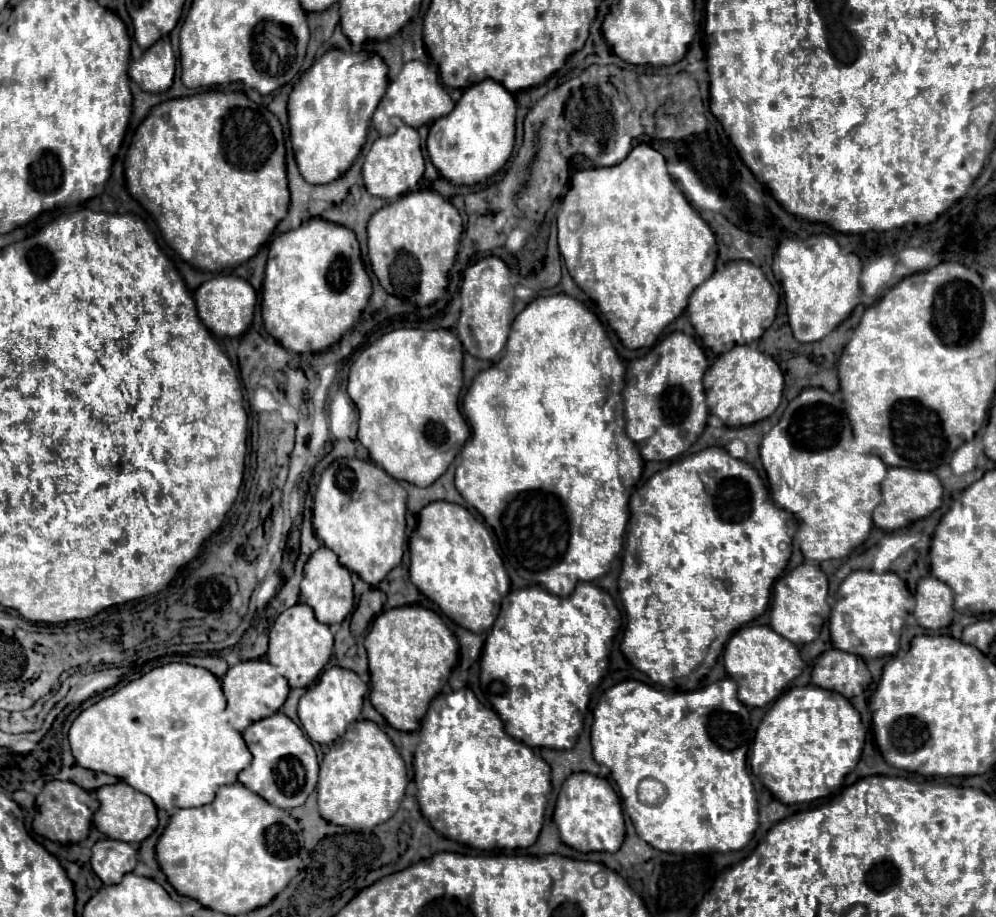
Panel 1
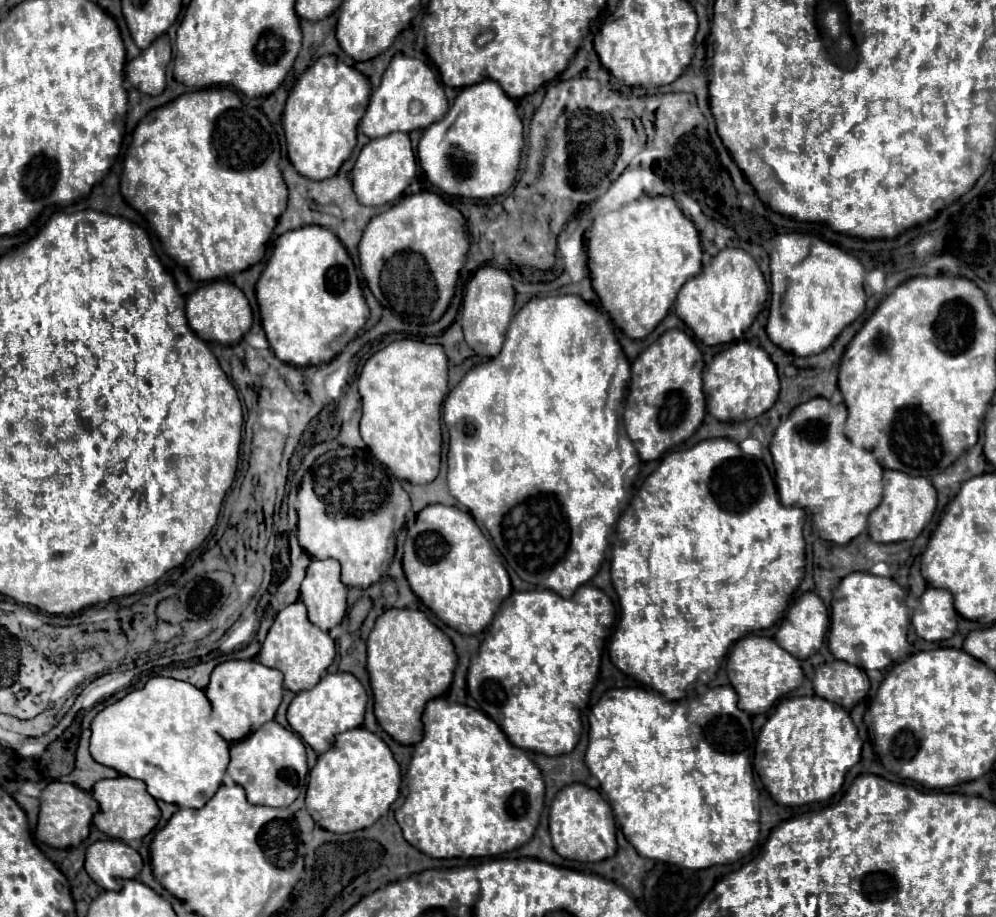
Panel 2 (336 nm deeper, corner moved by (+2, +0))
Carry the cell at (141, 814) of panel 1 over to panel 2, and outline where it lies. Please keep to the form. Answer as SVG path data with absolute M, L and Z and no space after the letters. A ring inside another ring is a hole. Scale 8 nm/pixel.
M119 776L113 780L99 780L91 790L93 798L99 802L99 812L93 816L93 824L105 832L109 838L117 840L135 840L147 836L159 822L161 812L153 796L147 794L145 784L141 780L133 780L129 776Z

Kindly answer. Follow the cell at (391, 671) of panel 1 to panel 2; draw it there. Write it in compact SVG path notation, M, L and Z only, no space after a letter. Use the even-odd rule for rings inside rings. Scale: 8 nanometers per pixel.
M385 610L367 638L367 672L375 698L375 716L381 728L399 744L417 744L423 738L421 714L429 700L446 695L455 670L453 642L421 610Z

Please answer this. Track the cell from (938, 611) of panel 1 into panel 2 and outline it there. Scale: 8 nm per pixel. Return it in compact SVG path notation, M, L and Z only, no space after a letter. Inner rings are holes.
M933 586L923 592L911 618L915 632L929 642L951 638L955 634L957 620L959 614L953 608L951 592Z

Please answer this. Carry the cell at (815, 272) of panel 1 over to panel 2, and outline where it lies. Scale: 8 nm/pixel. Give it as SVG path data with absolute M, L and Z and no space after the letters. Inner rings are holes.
M797 232L776 235L769 254L773 296L767 334L773 344L795 356L811 356L831 346L839 332L863 314L867 300L861 262L840 246L807 235ZM783 300L787 300L787 304L783 304Z

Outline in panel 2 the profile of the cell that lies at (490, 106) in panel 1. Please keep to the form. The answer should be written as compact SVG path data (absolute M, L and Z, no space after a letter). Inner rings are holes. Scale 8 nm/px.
M483 80L459 92L443 120L425 128L417 154L431 184L445 194L493 198L515 182L523 148L523 124L515 102L495 80Z

